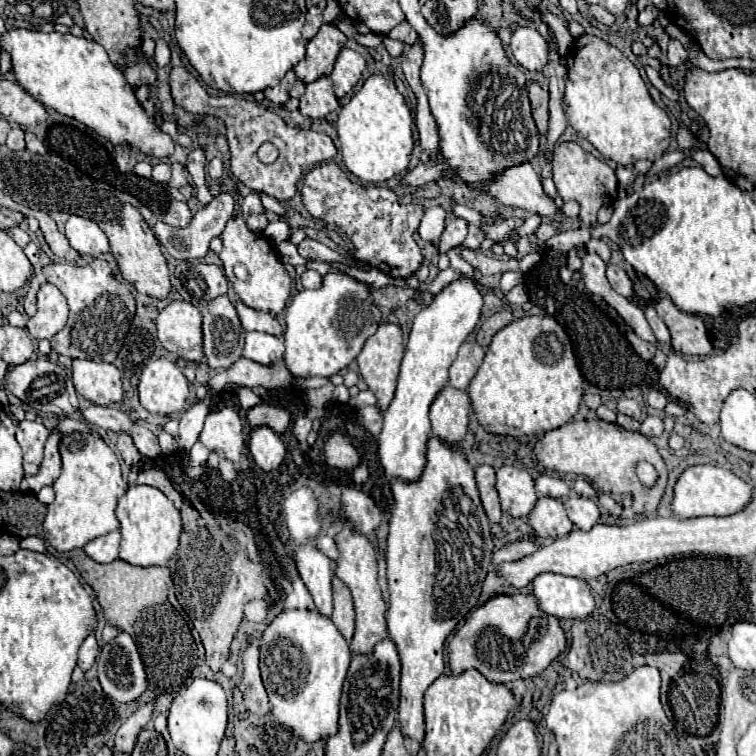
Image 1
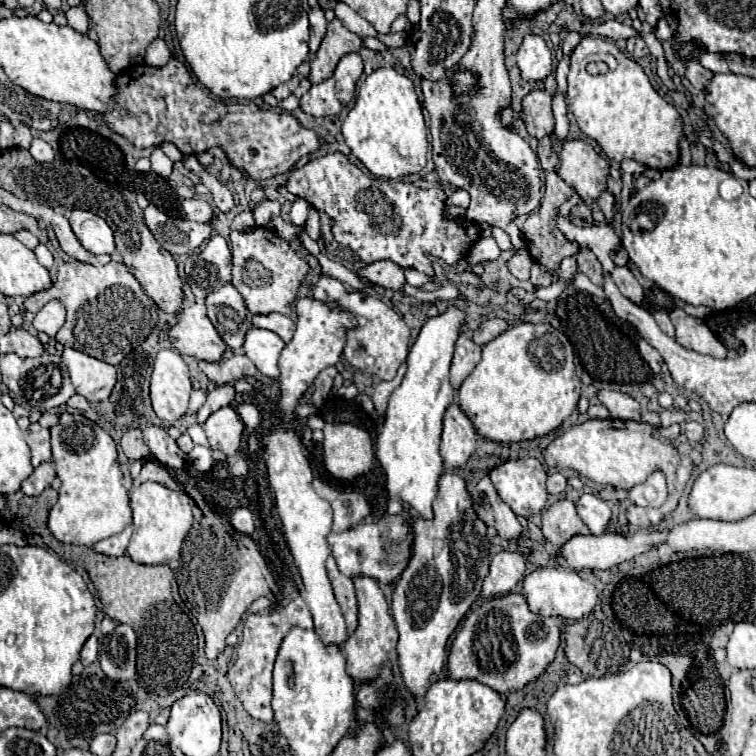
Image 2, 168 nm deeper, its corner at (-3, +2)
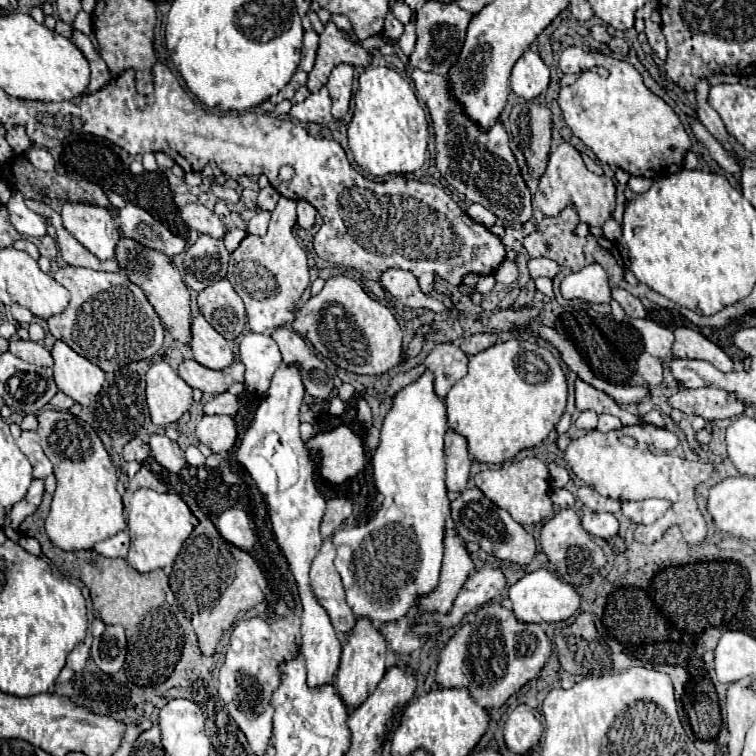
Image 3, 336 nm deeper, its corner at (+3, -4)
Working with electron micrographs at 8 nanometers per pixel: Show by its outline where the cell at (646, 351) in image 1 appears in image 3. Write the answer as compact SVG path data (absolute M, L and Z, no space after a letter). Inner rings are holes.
M647 351L637 359L637 371L649 385L659 385L663 381L663 365L659 359L653 359Z

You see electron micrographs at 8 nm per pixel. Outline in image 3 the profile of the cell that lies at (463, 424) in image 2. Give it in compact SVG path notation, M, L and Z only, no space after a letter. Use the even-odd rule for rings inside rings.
M449 431L445 435L445 463L447 463L447 477L445 485L453 493L461 493L467 487L471 455L467 451L467 439L459 433Z

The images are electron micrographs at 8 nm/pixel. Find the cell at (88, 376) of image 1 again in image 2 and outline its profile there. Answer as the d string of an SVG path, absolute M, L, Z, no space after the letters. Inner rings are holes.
M75 349L63 351L63 363L67 365L71 383L75 385L75 391L79 395L83 395L87 401L109 399L117 383L117 371L113 365L79 353Z

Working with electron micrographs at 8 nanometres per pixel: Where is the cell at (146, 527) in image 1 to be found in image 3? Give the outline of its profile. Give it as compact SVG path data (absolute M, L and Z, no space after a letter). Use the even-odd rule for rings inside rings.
M153 489L135 491L127 515L127 525L131 531L131 547L127 561L139 573L171 567L196 523L197 518L177 493L157 493Z

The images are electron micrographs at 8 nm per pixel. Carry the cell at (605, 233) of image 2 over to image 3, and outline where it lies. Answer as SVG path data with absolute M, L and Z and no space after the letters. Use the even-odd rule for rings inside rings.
M600 268L590 272L576 272L568 275L560 285L561 295L565 299L583 299L589 303L609 303L611 289L608 276Z

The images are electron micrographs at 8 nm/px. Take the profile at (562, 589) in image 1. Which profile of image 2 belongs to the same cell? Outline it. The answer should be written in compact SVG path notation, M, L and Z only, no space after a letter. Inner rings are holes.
M541 567L529 573L523 581L523 593L527 597L529 609L543 617L557 615L565 619L581 619L589 615L597 603L597 589L575 571L565 567Z

